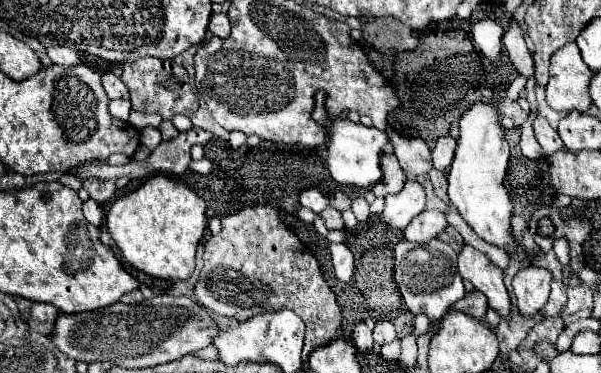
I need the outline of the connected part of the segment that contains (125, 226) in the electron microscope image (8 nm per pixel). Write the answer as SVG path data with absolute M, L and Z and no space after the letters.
M159 175L147 179L137 191L117 199L105 223L129 265L155 279L185 281L195 269L197 245L207 227L206 203L183 183Z

